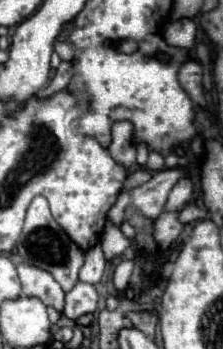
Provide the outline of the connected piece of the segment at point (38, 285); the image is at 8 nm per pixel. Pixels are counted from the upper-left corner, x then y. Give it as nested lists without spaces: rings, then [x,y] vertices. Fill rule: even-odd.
[[[23,262],[23,264],[17,264],[17,272],[21,278],[25,296],[37,296],[45,306],[53,306],[59,314],[63,312],[65,294],[47,270],[41,270],[37,266],[29,266]]]

